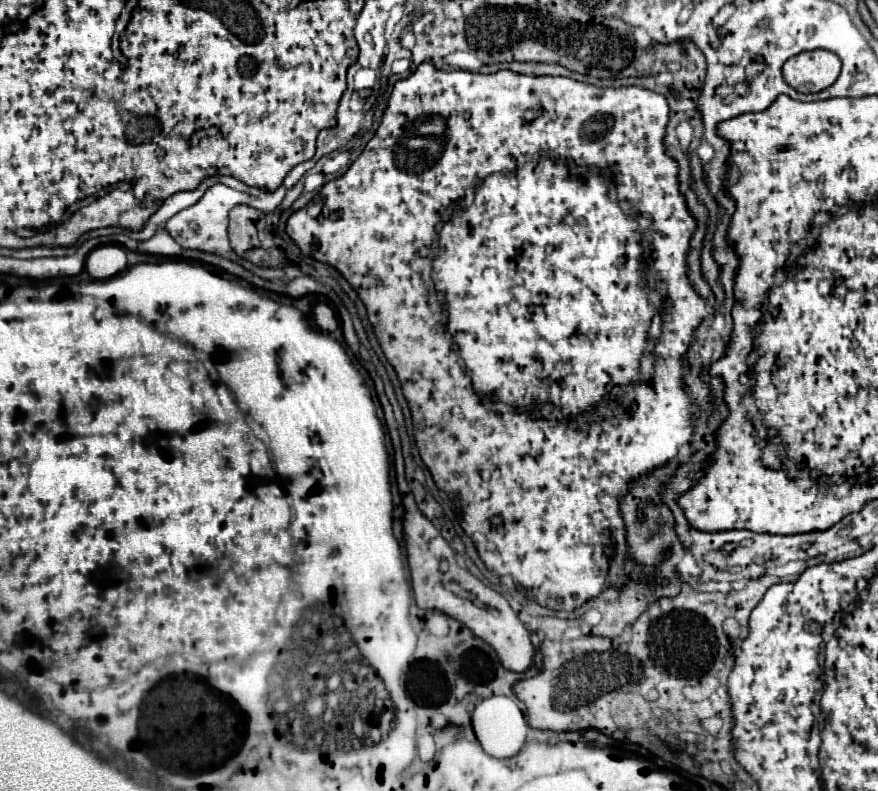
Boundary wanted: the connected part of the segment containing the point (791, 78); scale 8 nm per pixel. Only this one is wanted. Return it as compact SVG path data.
M816 49L790 57L782 67L784 81L800 93L818 93L840 75L840 59L832 51Z

